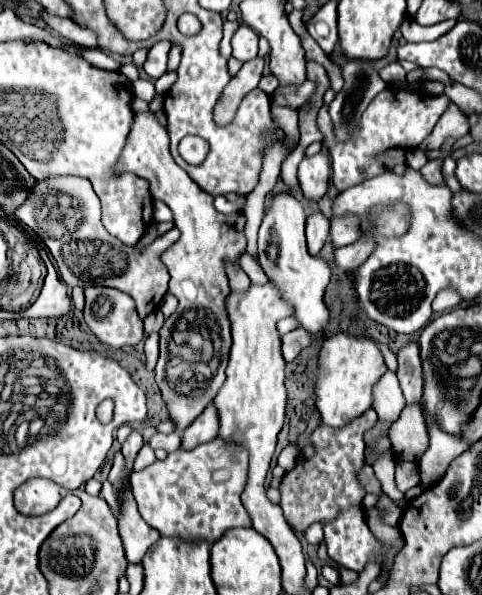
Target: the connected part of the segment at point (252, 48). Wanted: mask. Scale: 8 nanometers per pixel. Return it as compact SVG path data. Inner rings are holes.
M241 25L241 27L235 31L233 39L231 39L233 57L239 59L239 61L243 61L243 63L249 61L249 59L253 59L253 57L257 57L257 51L259 51L257 43L259 43L257 33L255 33L251 27Z

